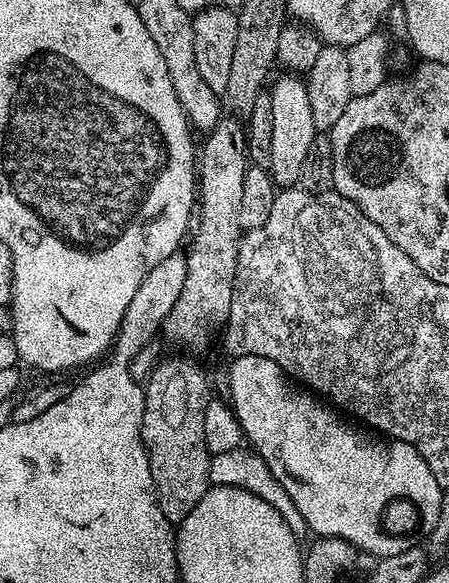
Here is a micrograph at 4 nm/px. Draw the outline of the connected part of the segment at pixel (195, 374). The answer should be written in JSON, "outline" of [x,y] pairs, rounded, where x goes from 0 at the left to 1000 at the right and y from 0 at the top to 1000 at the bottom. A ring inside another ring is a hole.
{"outline":[[[354,617],[341,638],[323,655],[325,690],[316,720],[316,758],[330,780],[334,813],[343,823],[343,839],[352,844],[352,868],[381,897],[401,897],[445,863],[445,856],[470,837],[468,786],[454,756],[457,702],[472,686],[468,660],[459,655],[459,640],[432,619]]]}

